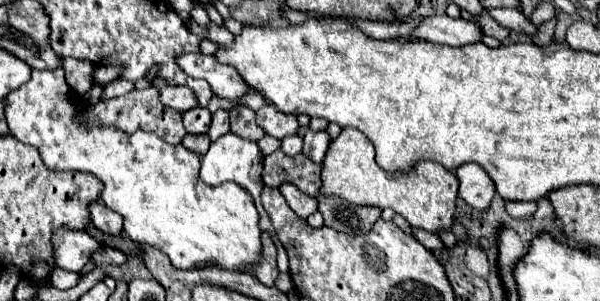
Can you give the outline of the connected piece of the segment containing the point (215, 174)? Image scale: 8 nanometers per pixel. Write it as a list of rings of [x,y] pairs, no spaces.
[[[227,132],[223,136],[219,136],[219,140],[211,142],[209,150],[201,156],[201,170],[199,170],[199,176],[203,182],[211,184],[211,186],[217,186],[217,184],[223,184],[223,182],[235,182],[239,186],[243,186],[255,200],[255,206],[259,213],[259,226],[262,231],[267,231],[271,235],[271,238],[277,248],[277,266],[280,272],[289,271],[289,260],[285,248],[277,238],[274,226],[272,225],[270,218],[264,210],[261,202],[261,190],[263,190],[263,182],[261,182],[261,172],[263,172],[263,154],[257,146],[257,142],[251,142],[251,140],[245,140],[241,136],[235,136],[233,132]]]

